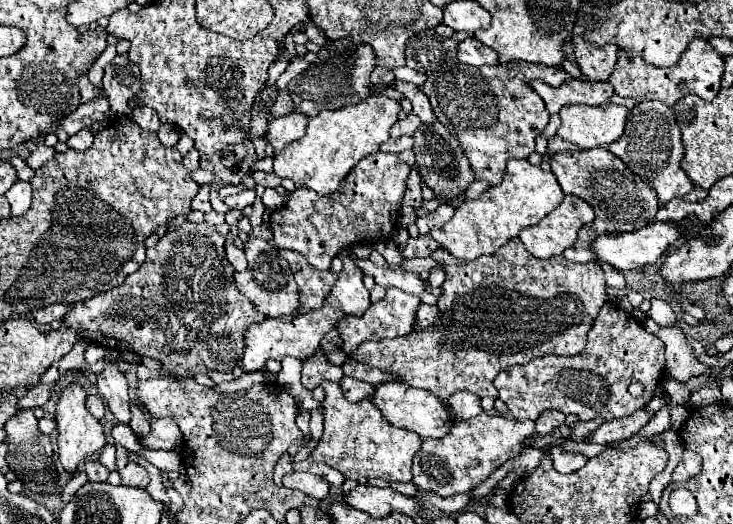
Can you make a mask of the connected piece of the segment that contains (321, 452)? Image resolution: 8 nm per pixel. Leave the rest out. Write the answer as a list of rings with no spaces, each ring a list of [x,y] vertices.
[[[327,379],[321,381],[325,389],[323,399],[323,435],[317,447],[311,451],[311,459],[317,463],[327,463],[335,467],[347,479],[369,479],[381,477],[385,481],[411,481],[411,461],[421,447],[421,439],[417,433],[409,429],[399,429],[391,425],[381,413],[377,413],[371,401],[351,403],[343,397],[339,383],[331,383]]]

